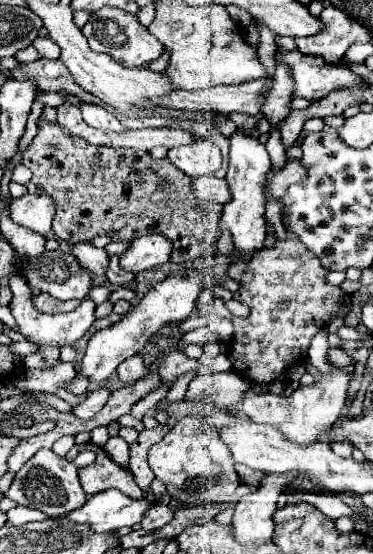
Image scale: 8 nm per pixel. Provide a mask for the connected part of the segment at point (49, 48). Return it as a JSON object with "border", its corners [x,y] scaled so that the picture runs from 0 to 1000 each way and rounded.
{"border":[[[97,70],[97,78],[86,78],[97,88],[102,88],[102,96],[107,96],[107,103],[118,103],[118,106],[155,106],[161,103],[161,85],[139,74],[139,70]]]}

